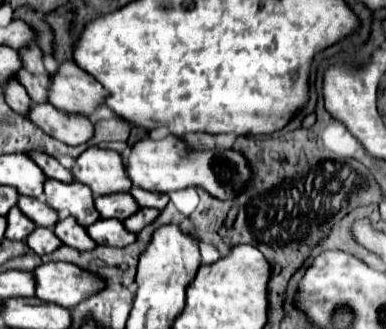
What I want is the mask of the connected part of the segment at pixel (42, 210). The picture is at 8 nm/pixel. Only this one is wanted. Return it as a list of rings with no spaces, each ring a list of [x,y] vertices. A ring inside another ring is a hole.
[[[20,196],[18,200],[18,208],[36,224],[36,226],[46,226],[52,228],[54,222],[58,222],[58,212],[54,212],[48,204],[38,202],[36,198],[28,198],[28,196]]]

